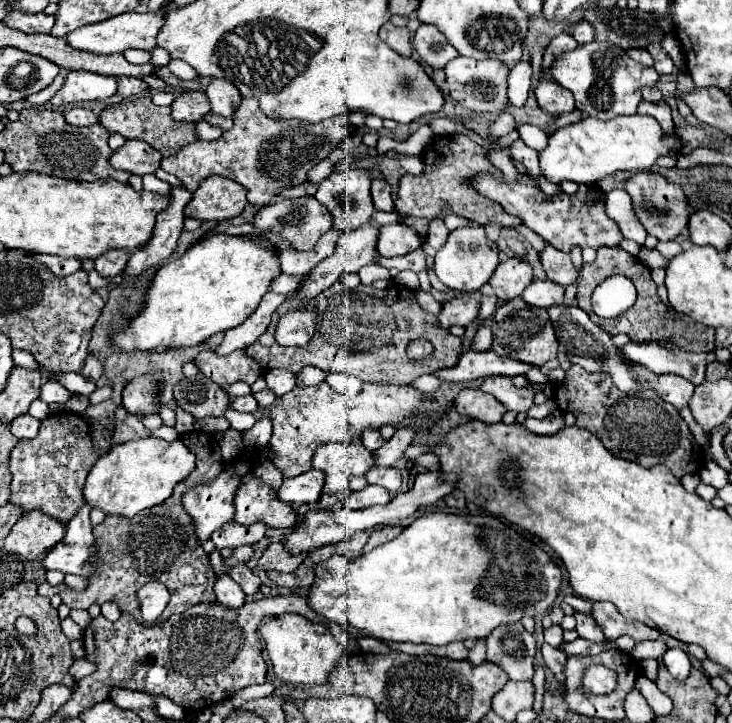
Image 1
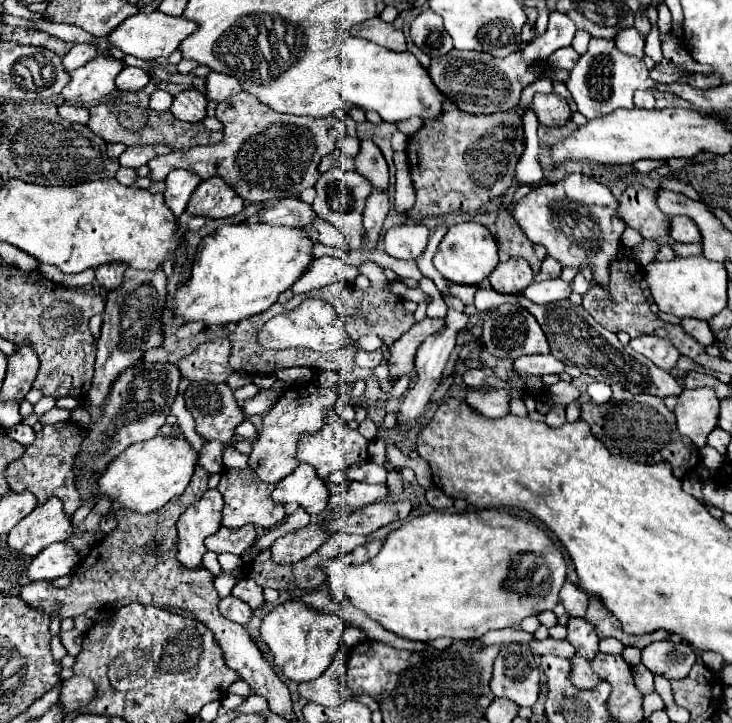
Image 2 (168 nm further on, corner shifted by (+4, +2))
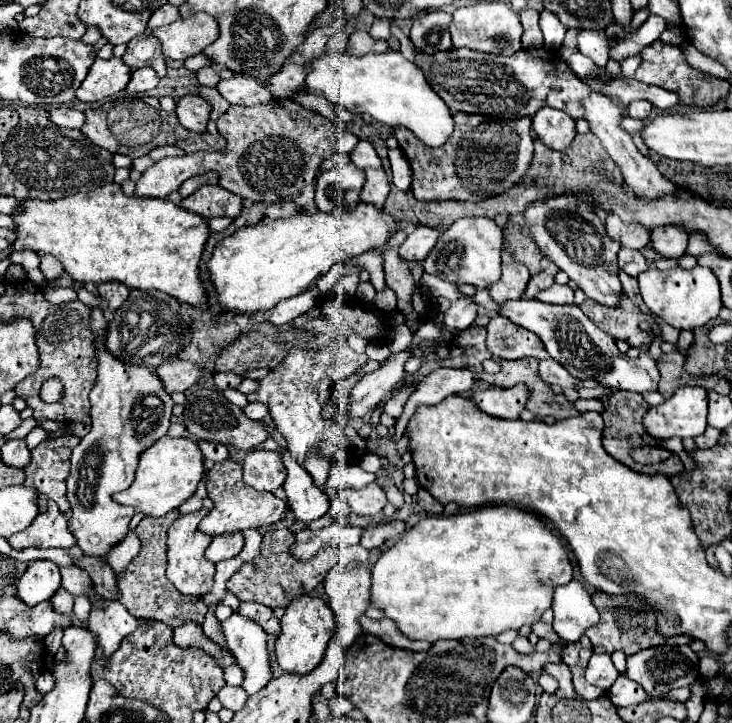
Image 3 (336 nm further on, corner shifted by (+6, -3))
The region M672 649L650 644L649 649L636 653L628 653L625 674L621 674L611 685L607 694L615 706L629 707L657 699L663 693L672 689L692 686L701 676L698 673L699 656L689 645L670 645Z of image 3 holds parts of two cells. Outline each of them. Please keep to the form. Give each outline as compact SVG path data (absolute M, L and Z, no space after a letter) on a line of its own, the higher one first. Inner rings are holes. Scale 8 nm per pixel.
M650 644L649 649L643 649L636 653L632 651L628 653L627 666L625 674L645 689L649 695L657 699L663 693L669 692L672 689L692 686L694 681L697 681L701 676L698 673L699 656L690 649L689 645L670 645L672 649Z
M621 674L616 679L614 685L611 685L607 692L610 701L613 701L615 706L629 707L655 700L652 695L645 692L639 683L627 678L626 674Z

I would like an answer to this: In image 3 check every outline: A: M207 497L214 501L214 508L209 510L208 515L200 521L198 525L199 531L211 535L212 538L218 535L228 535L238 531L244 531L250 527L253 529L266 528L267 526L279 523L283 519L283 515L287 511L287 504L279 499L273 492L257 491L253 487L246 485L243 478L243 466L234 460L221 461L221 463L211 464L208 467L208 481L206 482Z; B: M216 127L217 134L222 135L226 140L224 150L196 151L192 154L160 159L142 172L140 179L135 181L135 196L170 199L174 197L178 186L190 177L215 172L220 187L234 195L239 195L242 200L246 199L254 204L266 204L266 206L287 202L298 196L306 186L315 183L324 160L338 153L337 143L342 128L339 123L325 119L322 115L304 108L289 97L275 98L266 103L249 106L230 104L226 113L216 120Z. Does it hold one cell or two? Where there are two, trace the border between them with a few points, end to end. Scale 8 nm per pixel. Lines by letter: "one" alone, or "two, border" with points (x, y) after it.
A: one
B: one

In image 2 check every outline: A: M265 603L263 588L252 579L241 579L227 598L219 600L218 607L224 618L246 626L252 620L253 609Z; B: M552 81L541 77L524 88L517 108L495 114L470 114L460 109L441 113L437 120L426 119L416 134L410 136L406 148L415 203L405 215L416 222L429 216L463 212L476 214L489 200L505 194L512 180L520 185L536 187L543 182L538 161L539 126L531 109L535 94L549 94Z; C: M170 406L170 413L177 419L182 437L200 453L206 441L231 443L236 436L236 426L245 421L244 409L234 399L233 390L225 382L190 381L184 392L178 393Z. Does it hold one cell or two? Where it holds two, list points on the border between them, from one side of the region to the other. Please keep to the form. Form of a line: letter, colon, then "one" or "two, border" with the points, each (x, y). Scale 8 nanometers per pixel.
A: two, border (230, 595), (238, 597), (252, 609)
B: two, border (530, 109), (522, 116), (524, 143), (521, 156), (514, 168), (515, 176)
C: two, border (184, 394), (184, 404), (195, 421), (195, 431), (205, 441)

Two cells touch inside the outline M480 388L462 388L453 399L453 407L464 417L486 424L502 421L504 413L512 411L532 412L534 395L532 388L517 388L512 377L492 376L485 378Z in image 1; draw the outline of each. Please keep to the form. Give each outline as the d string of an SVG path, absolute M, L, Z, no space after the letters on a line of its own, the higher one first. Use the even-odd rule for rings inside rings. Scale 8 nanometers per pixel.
M492 376L485 378L481 384L481 390L499 400L507 411L517 414L532 412L531 407L534 405L534 395L537 392L532 388L517 388L512 384L512 377Z
M462 388L453 399L453 407L464 417L480 420L486 424L502 421L507 412L503 404L481 388Z

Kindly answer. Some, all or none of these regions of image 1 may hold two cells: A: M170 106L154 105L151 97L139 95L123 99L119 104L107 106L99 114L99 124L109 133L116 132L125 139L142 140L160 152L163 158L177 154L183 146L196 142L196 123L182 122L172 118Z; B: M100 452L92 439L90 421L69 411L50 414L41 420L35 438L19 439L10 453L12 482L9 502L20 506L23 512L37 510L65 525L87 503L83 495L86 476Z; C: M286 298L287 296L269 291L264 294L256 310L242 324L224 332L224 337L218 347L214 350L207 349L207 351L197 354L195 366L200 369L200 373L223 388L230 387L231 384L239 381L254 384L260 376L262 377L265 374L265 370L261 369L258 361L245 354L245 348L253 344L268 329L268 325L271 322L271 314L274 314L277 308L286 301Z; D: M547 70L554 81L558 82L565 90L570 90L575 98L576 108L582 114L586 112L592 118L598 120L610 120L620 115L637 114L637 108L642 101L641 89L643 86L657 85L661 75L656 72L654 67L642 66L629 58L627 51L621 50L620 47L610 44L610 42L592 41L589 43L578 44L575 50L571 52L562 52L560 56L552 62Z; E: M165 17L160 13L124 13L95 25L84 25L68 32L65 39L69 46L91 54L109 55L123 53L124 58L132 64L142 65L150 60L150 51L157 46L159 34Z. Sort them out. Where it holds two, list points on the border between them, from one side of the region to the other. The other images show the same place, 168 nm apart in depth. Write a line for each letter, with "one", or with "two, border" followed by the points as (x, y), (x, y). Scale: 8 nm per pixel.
A: one
B: one
C: two, border (212, 350), (217, 354), (226, 354), (236, 349), (244, 350)
D: one
E: two, border (149, 51), (140, 48), (129, 48), (122, 52)

